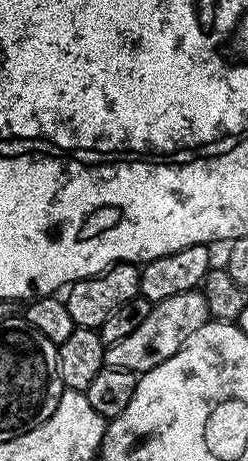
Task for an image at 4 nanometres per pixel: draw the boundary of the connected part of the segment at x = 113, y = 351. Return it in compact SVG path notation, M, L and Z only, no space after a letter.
M200 290L176 294L172 298L164 298L159 304L154 305L152 314L148 314L147 320L122 341L106 345L104 365L116 370L128 370L129 372L144 373L160 366L160 362L168 362L200 326L204 326L211 319L208 310L208 302L204 302L204 294Z

